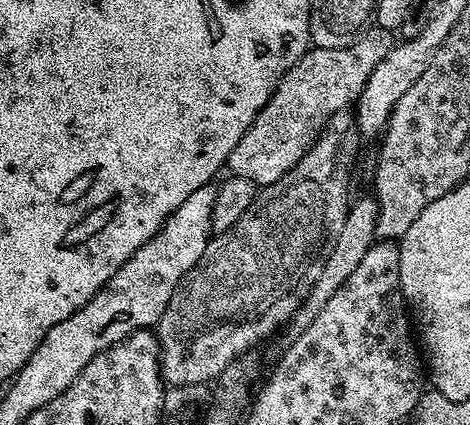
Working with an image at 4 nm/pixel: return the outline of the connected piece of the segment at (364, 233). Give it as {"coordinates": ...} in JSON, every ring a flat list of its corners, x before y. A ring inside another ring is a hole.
{"coordinates":[[375,197,360,198,357,202,355,199,349,205,346,220,342,220,342,229,338,231,338,236,334,240,334,248,330,248,330,256,326,256,326,264,322,264,322,272,318,272,318,280,314,280,314,284,303,295,302,301,295,307,294,313,291,315,293,318,292,323,288,326,287,335,289,339,297,338,299,334,306,332,306,328,310,328,314,316,318,316,318,312,322,312,322,308,326,306,330,296,334,296,334,292,338,292,338,288,342,288,342,284,346,284,346,280,350,280,354,268,358,268,358,264,362,264,362,256,366,256,366,252,370,252,370,248,377,241,377,220,378,204]]}

